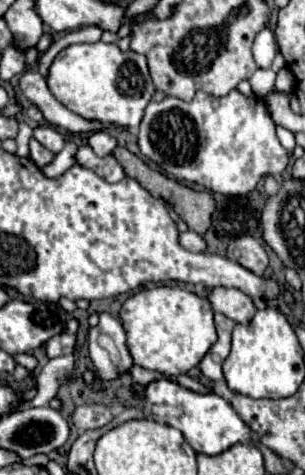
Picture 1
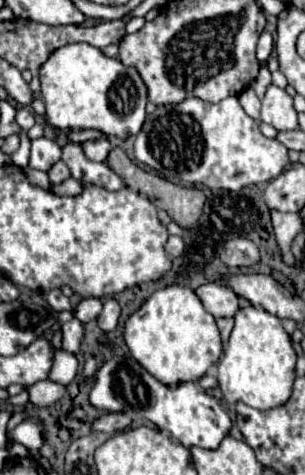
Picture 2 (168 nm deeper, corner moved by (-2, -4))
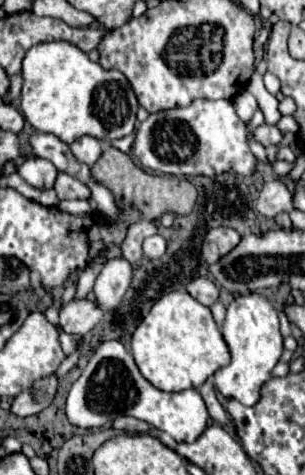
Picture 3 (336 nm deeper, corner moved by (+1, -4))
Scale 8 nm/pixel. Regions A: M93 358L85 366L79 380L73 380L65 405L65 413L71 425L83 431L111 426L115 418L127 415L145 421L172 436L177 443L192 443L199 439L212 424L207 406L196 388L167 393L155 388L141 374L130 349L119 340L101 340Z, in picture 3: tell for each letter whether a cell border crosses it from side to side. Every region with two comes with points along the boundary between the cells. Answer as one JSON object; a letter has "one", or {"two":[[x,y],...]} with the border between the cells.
{"A":"one"}

